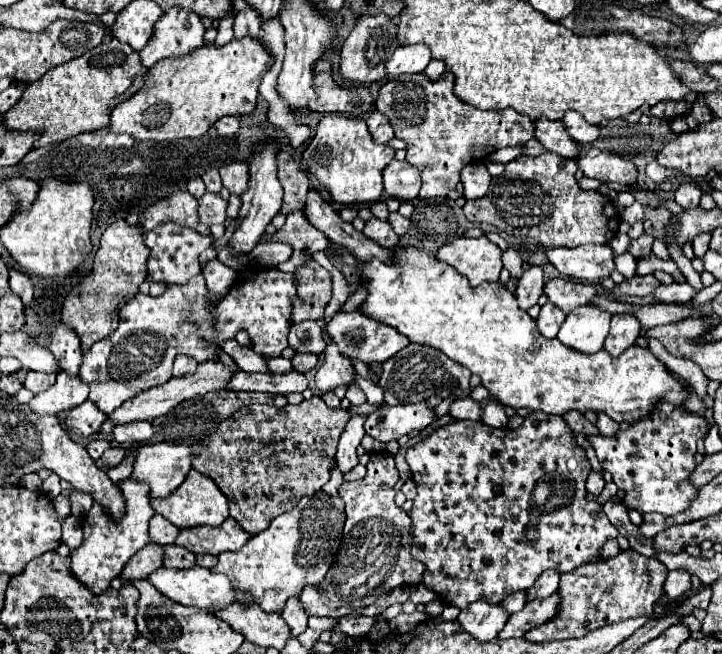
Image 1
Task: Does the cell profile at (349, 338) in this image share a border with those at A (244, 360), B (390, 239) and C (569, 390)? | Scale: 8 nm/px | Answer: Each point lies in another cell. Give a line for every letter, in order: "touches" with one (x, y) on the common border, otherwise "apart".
A: apart
B: apart
C: touches (385, 323)

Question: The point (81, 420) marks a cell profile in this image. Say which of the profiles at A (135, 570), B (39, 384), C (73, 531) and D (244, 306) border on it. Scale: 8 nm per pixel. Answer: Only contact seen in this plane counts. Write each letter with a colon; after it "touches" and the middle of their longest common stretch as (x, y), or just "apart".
A: apart
B: apart
C: apart
D: touches (97, 406)

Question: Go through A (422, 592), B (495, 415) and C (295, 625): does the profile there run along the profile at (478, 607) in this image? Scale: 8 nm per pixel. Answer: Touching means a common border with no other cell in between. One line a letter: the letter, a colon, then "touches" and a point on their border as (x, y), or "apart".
A: apart
B: apart
C: apart

